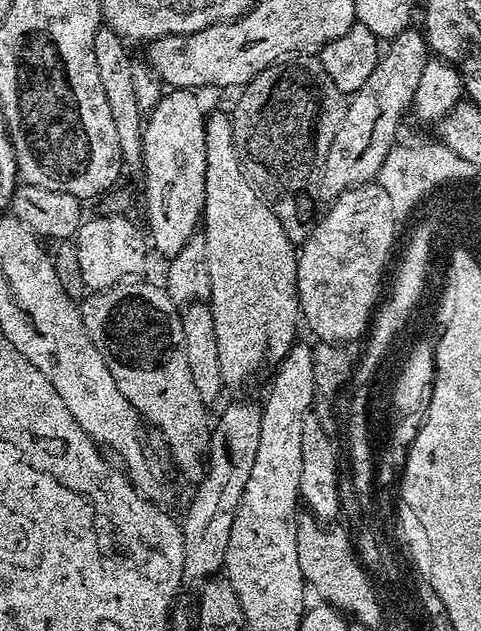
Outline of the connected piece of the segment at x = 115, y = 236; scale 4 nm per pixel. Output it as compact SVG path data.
M122 214L92 217L84 221L73 239L75 262L79 265L79 274L83 277L84 284L88 286L86 289L91 292L104 290L118 282L142 275L139 273L147 262L147 250L149 254L144 231L139 231L129 217Z

